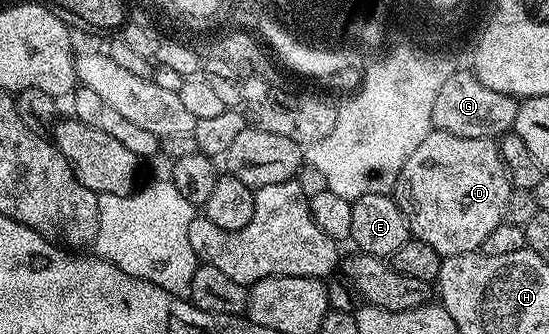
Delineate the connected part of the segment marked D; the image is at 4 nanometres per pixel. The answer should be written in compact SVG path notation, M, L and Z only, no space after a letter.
M434 130L423 138L423 142L419 142L415 154L403 162L403 170L399 170L391 195L407 218L410 233L416 239L427 242L431 250L444 258L480 249L483 238L487 238L487 234L503 222L510 189L509 173L505 171L505 163L492 139L459 138L455 134Z

